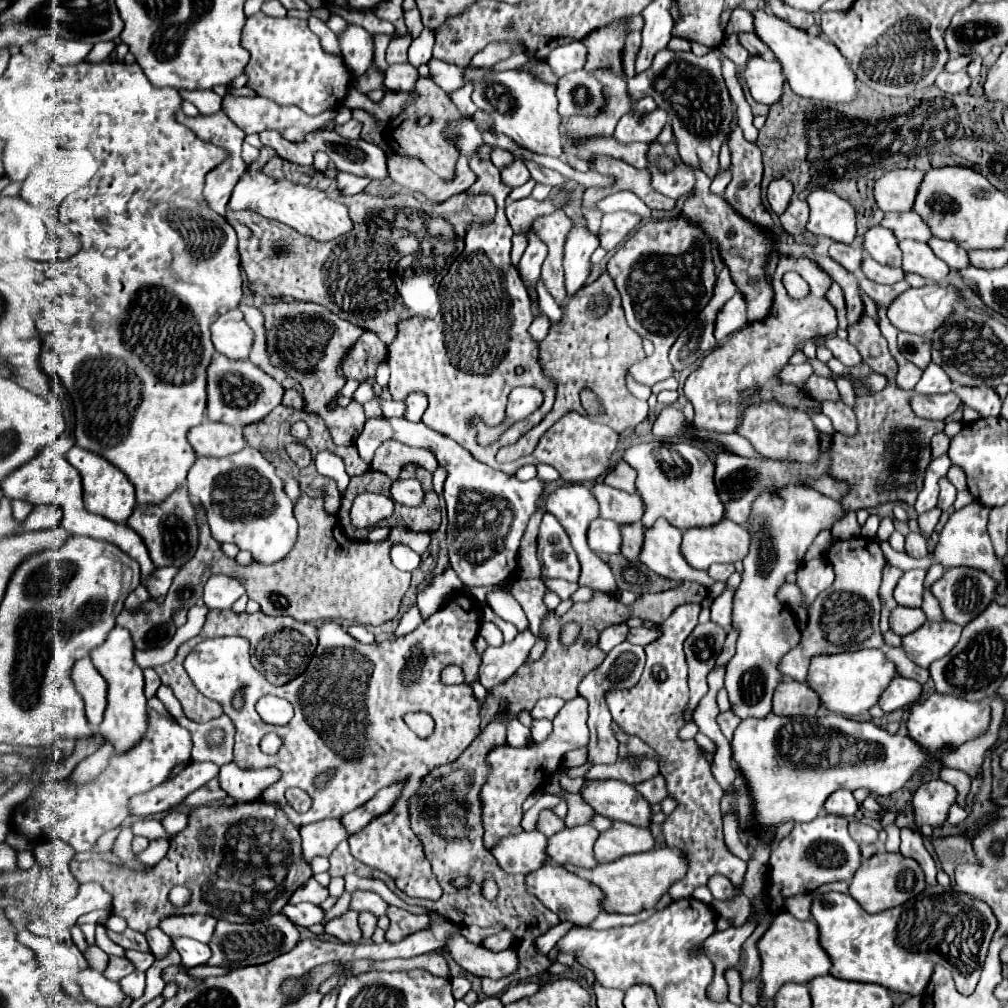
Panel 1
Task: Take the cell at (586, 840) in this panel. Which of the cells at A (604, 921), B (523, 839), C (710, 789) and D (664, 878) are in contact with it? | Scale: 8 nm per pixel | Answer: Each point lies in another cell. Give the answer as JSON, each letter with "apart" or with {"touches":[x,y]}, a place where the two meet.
{"A":"apart","B":{"touches":[546,850]},"C":"apart","D":{"touches":[582,867]}}

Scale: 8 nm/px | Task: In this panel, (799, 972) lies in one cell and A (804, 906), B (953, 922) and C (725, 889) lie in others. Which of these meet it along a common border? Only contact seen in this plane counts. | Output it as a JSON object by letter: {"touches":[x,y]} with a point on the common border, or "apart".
{"A":{"touches":[795,916]},"B":{"touches":[822,945]},"C":"apart"}

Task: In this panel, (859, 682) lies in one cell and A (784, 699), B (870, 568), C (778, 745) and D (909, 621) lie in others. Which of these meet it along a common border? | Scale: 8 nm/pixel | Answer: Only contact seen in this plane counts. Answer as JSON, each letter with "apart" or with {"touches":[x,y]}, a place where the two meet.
{"A":{"touches":[816,694]},"B":{"touches":[836,653]},"C":{"touches":[844,715]},"D":"apart"}

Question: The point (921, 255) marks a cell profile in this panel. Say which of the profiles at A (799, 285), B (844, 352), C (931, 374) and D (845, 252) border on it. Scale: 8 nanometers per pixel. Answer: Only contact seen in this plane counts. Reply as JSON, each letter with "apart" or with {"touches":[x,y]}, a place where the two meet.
{"A":"apart","B":"apart","C":"apart","D":"apart"}

